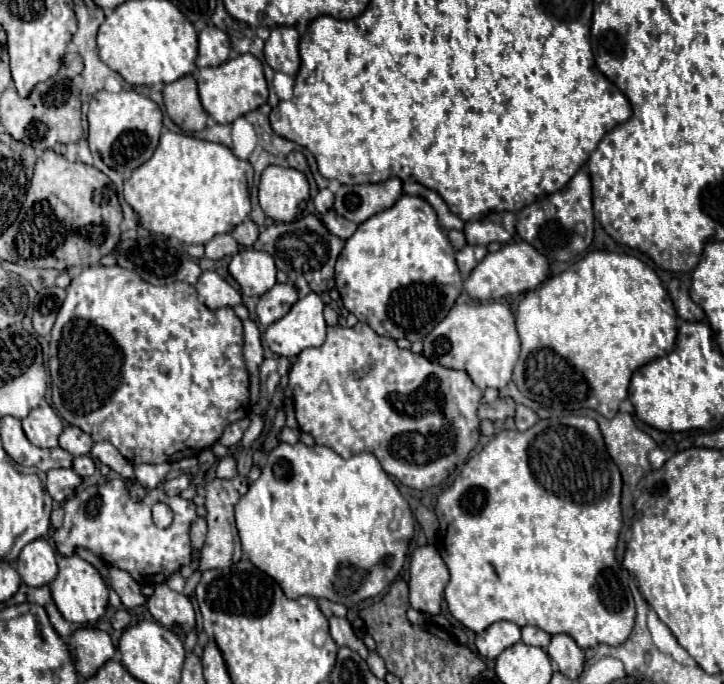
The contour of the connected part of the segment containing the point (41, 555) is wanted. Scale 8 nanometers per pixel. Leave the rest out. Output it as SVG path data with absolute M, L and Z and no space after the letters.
M44 539L30 541L18 557L18 575L28 587L42 587L56 579L58 567L56 567L56 551L54 547Z

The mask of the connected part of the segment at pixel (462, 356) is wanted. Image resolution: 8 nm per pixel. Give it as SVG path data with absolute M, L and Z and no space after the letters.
M496 301L494 303L456 303L452 311L426 335L424 351L422 351L422 355L428 357L430 361L436 361L450 369L464 369L480 389L506 387L512 379L512 369L518 361L518 353L520 353L520 341L514 327L514 313L510 311L508 305L496 303Z

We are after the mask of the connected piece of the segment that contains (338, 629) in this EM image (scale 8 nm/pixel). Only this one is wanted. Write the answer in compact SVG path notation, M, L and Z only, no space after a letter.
M332 617L332 619L330 619L330 635L332 635L332 639L336 641L336 645L338 645L338 647L346 645L346 647L356 649L364 659L368 657L368 649L366 649L366 647L364 647L364 643L354 635L352 625L350 625L346 619Z

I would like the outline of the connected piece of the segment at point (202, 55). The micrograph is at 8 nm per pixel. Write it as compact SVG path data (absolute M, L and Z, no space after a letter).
M204 27L198 35L198 57L196 67L216 67L228 59L230 39L218 27Z

